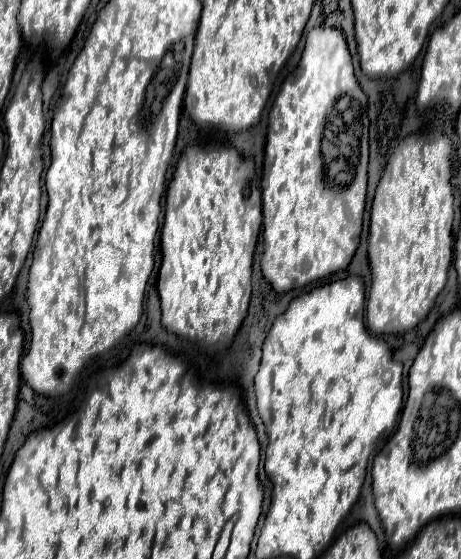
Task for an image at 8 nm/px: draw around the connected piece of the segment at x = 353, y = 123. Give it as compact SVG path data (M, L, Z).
M320 26L306 36L306 46L294 76L290 76L268 116L268 134L262 172L262 274L280 294L304 288L334 272L346 270L360 242L366 206L368 118L366 94L356 82L350 52L342 30Z

